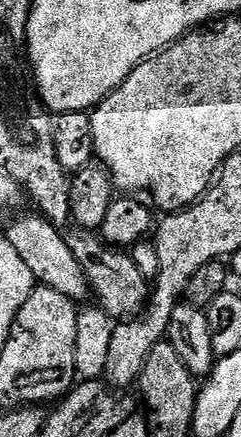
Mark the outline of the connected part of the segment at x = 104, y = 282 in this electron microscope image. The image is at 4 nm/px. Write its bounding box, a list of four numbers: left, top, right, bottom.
[72,235,150,321]

